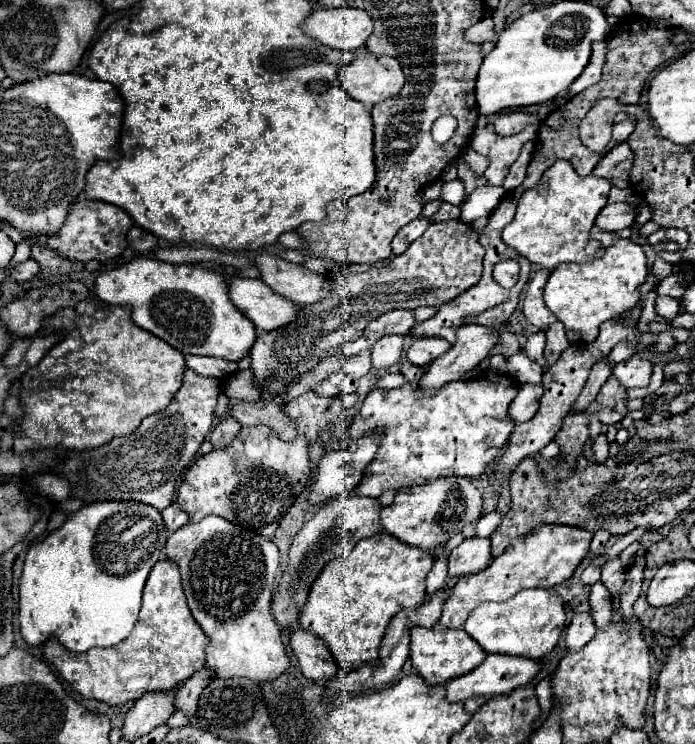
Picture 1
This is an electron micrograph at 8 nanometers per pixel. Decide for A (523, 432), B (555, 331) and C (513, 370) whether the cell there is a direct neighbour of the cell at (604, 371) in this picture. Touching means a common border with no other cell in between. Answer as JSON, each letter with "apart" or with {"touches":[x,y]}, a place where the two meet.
{"A":{"touches":[583,385]},"B":"apart","C":"apart"}

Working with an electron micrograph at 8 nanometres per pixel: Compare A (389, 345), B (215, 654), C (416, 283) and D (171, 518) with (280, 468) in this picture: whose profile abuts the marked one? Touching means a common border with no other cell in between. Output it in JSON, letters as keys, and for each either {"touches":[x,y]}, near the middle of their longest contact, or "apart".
{"A":"apart","B":{"touches":[232,523]},"C":{"touches":[274,431]},"D":{"touches":[183,509]}}

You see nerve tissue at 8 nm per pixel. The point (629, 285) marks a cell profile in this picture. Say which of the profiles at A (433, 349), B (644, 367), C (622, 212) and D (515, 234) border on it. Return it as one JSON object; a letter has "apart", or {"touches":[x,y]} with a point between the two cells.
{"A":"apart","B":"apart","C":{"touches":[605,231]},"D":{"touches":[584,262]}}

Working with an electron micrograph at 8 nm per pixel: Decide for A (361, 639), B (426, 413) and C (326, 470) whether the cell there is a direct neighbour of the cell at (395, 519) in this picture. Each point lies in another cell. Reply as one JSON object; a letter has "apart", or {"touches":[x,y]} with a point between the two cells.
{"A":{"touches":[405,542]},"B":{"touches":[434,479]},"C":"apart"}

